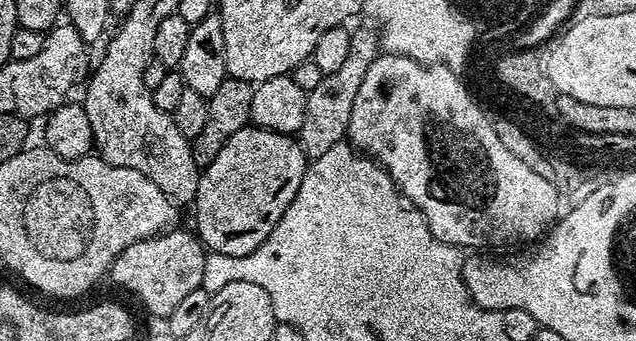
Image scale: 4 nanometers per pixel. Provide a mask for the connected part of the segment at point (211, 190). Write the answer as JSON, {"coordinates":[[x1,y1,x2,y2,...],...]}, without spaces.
{"coordinates":[[248,125,233,133,225,141,225,149,213,157,208,167,202,168,199,176,199,188,195,194,194,230,203,241,208,252,217,255,244,255,253,253,273,233,277,221,285,217,285,209,297,197,301,183,307,173,309,158,303,151,300,140,295,135,282,135,279,131,270,131,264,127]]}

